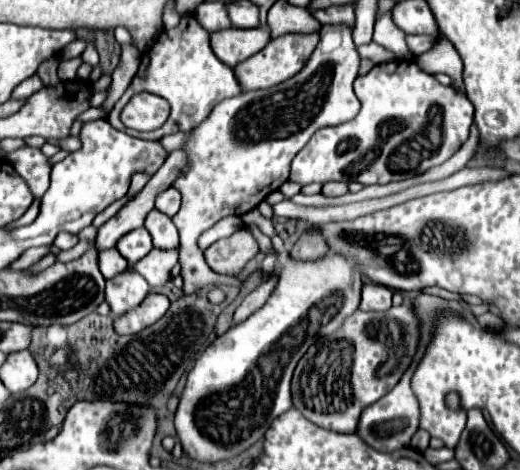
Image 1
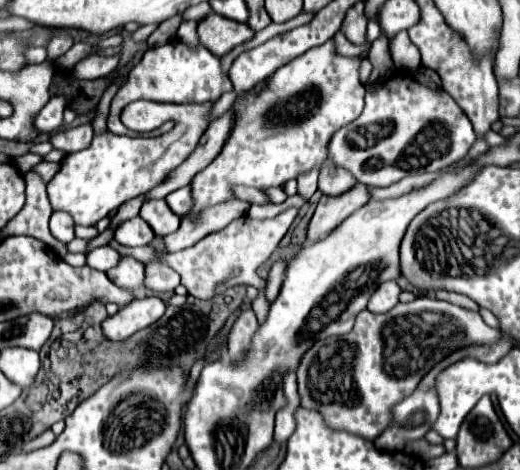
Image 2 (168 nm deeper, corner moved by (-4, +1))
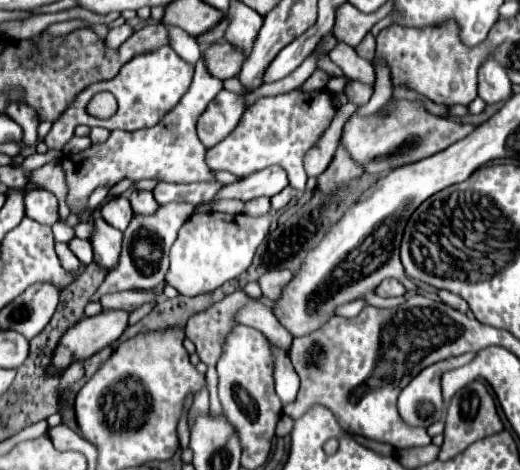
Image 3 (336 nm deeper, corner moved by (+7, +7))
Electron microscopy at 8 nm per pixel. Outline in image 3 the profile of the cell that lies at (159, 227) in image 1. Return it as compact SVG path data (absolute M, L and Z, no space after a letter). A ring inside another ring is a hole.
M134 190L130 196L130 204L132 204L132 210L140 214L148 214L158 208L158 202L154 200L152 192L146 192L146 190Z

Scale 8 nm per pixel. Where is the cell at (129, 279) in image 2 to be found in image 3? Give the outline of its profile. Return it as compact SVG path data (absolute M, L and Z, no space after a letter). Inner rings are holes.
M92 214L90 222L94 224L94 234L90 236L90 244L94 250L94 262L106 270L112 270L112 266L118 264L118 258L120 258L122 232L106 224L104 218L100 218L98 214Z

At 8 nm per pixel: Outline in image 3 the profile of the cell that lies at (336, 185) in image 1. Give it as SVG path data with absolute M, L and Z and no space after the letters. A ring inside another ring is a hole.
M348 102L344 108L340 108L340 116L336 116L332 120L332 124L322 132L322 136L318 138L316 146L312 146L306 156L304 156L304 168L308 172L308 176L320 176L328 164L332 162L332 156L336 152L338 140L342 136L342 126L346 124L348 116L356 110L356 104Z

